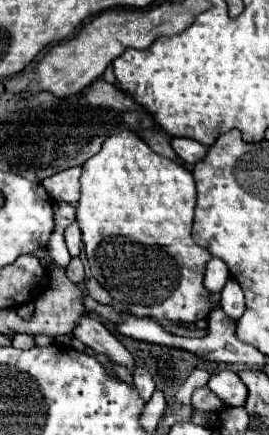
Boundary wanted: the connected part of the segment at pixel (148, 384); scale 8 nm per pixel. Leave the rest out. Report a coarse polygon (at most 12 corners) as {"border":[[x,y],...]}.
{"border":[[136,367],[133,380],[147,403],[156,388],[146,369]]}

